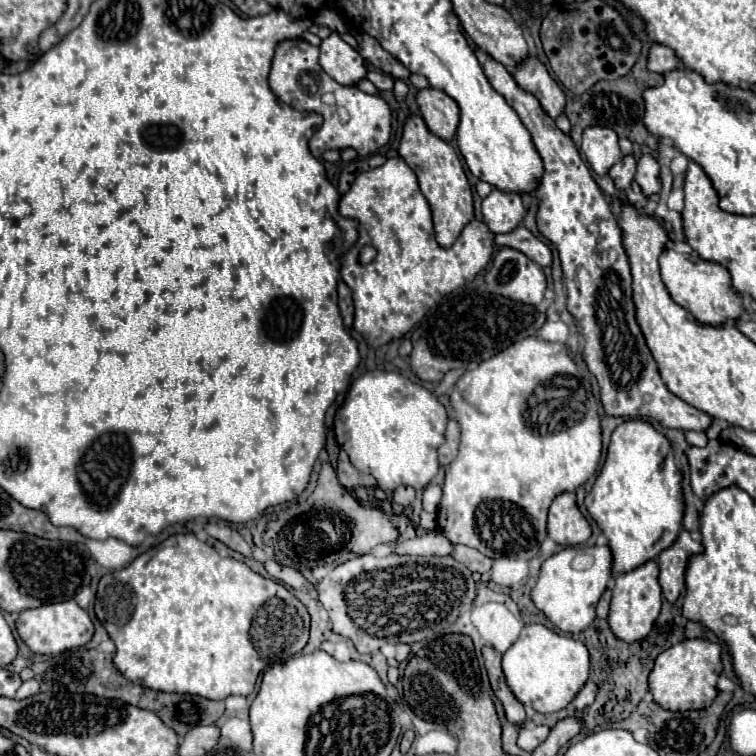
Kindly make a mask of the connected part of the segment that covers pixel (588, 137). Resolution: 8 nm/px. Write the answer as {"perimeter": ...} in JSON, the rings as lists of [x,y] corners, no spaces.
{"perimeter":[[[592,125],[584,129],[582,153],[598,175],[608,173],[608,169],[622,159],[622,151],[618,147],[618,137],[612,129]]]}

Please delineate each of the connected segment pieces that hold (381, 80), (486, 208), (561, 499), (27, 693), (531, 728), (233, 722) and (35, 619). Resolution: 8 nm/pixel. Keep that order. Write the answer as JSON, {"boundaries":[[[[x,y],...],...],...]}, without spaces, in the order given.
{"boundaries":[[[[368,71],[366,79],[370,79],[380,91],[392,91],[394,89],[394,79],[382,71]]],[[[492,189],[492,193],[482,201],[482,215],[490,231],[498,235],[514,231],[522,223],[526,209],[522,205],[520,195]]],[[[560,493],[550,505],[548,535],[562,547],[586,543],[592,527],[576,505],[576,493]]],[[[30,679],[30,681],[24,681],[20,685],[20,689],[16,691],[16,699],[24,699],[24,697],[32,697],[40,691],[40,683],[36,679]]],[[[526,725],[520,729],[518,735],[518,747],[532,753],[546,737],[548,737],[550,727],[548,725]]],[[[228,719],[222,725],[222,735],[228,737],[232,743],[236,743],[240,749],[244,751],[252,751],[252,729],[250,729],[250,721],[246,719]]],[[[74,599],[22,611],[16,621],[16,629],[18,635],[24,639],[24,643],[34,653],[42,653],[42,655],[58,655],[68,649],[78,649],[86,645],[94,635],[94,625],[88,617],[88,611],[82,609]]]]}

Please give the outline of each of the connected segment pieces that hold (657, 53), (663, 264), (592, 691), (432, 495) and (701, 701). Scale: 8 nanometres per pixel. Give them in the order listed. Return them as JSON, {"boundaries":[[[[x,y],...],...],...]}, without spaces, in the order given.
{"boundaries":[[[[654,45],[650,49],[650,55],[648,55],[648,69],[650,71],[666,75],[666,73],[670,73],[674,69],[680,69],[680,67],[682,67],[682,61],[670,47]]],[[[668,247],[660,257],[660,269],[670,297],[684,309],[688,309],[700,323],[722,327],[728,321],[738,321],[746,311],[742,305],[742,295],[734,291],[730,273],[720,263],[704,261],[698,255],[682,255]]],[[[588,681],[588,683],[580,689],[580,693],[576,695],[576,699],[574,699],[576,709],[578,709],[578,711],[582,711],[584,707],[592,705],[592,703],[594,703],[594,699],[596,699],[596,691],[598,691],[598,685],[596,685],[594,681]]],[[[430,483],[430,485],[426,487],[426,491],[424,491],[424,499],[422,499],[424,509],[426,509],[428,513],[436,513],[436,509],[438,509],[438,505],[440,505],[440,497],[442,497],[442,489],[440,489],[440,485]]],[[[686,639],[656,657],[648,677],[654,701],[670,711],[706,709],[718,695],[716,683],[722,673],[722,647],[708,639]]]]}

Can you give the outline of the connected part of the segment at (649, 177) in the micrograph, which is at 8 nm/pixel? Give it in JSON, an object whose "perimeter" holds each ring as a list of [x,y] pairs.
{"perimeter":[[[644,153],[640,157],[634,181],[642,187],[644,195],[660,193],[660,165],[658,165],[658,161],[650,153]]]}

